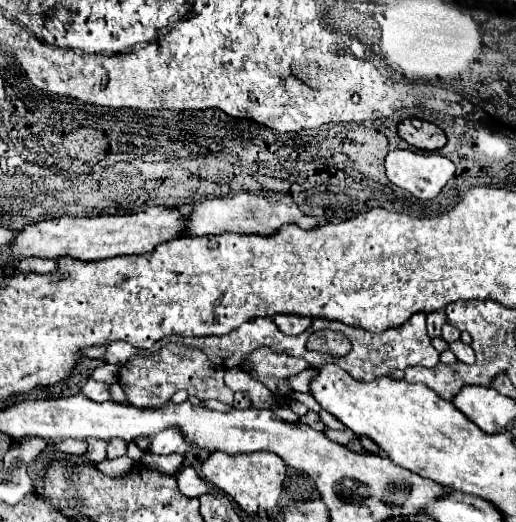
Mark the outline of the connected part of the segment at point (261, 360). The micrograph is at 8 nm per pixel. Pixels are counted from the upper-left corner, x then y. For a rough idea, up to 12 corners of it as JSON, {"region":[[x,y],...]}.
{"region":[[260,347],[250,353],[250,375],[276,397],[292,389],[286,379],[304,371],[300,357]]}

